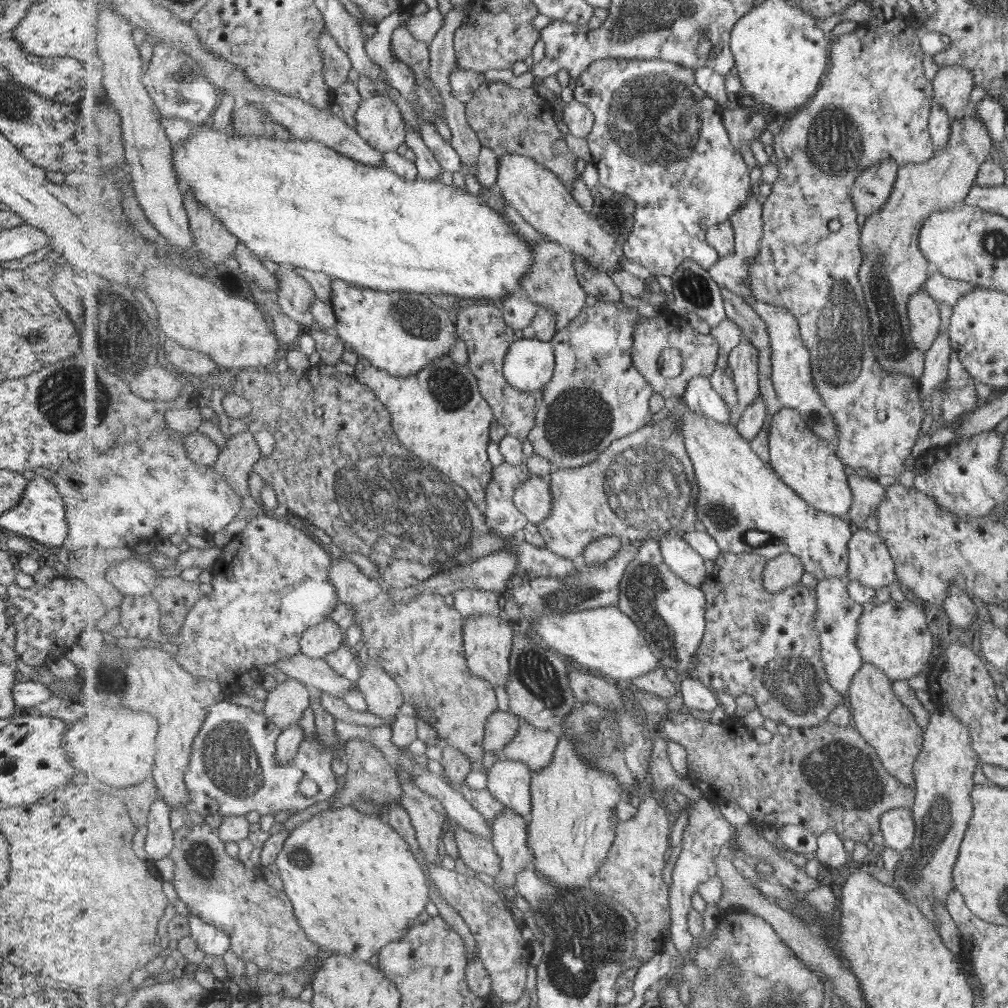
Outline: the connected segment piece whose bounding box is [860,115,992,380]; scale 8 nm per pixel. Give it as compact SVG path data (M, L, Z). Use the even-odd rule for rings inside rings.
M965 115L950 123L946 145L933 154L933 160L913 163L900 167L889 200L881 207L881 212L869 216L861 234L861 245L864 246L864 264L860 268L860 280L865 288L865 297L873 323L872 345L873 356L881 369L888 373L903 373L908 377L920 379L926 364L926 354L921 353L912 339L908 304L917 292L923 290L930 276L930 264L920 248L920 233L931 215L945 212L946 208L961 204L968 195L979 165L991 150L991 137L988 129L975 115Z

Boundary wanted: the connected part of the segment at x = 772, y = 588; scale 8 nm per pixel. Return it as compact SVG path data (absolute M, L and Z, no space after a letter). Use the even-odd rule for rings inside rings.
M791 553L769 559L764 572L764 585L769 592L781 592L799 583L806 568L801 557Z

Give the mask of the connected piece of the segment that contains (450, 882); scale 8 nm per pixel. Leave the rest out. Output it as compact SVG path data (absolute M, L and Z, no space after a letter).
M426 862L427 864L428 878L434 882L434 888L464 918L476 938L478 952L493 981L492 992L503 1002L519 1002L527 989L531 948L530 943L523 938L522 926L515 920L508 903L491 886L481 882L471 872L461 874L455 869L448 870L439 862Z

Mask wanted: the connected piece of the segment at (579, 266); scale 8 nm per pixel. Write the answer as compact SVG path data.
M574 256L573 264L576 269L580 286L595 299L606 303L621 301L622 291L615 285L608 272L593 268L583 257Z

